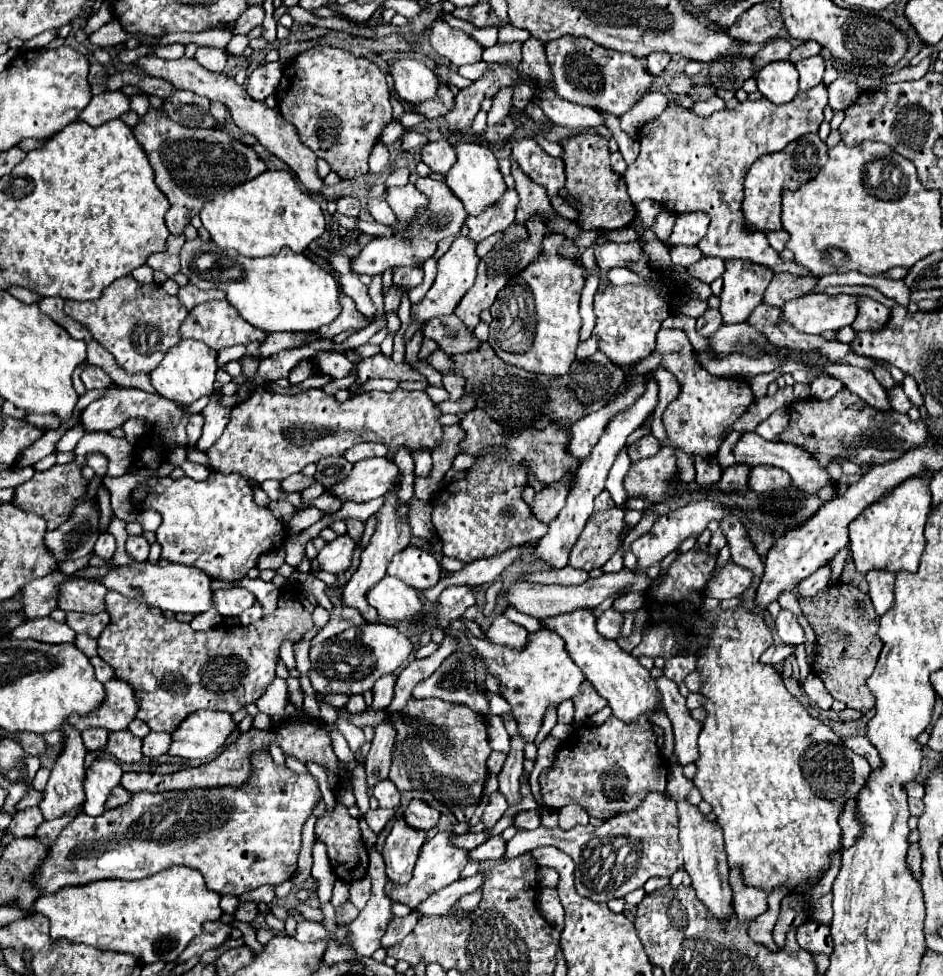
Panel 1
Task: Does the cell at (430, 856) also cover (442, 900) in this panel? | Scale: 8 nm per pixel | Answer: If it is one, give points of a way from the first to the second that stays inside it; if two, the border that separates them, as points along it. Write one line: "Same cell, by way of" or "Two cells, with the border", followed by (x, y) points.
Two cells, with the border (415, 911), (417, 905), (426, 901), (427, 897), (441, 889), (447, 888), (451, 883), (458, 881), (460, 878)

